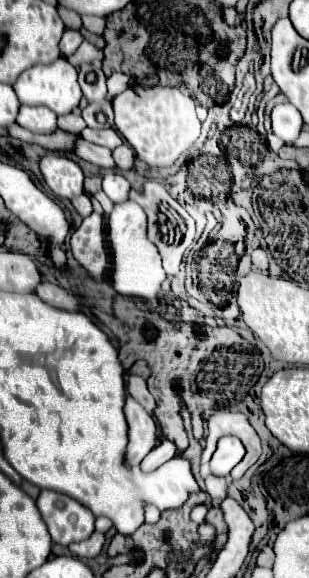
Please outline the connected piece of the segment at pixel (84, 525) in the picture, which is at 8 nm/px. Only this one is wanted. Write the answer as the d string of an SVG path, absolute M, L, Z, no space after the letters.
M44 489L36 499L36 507L48 527L52 541L62 547L84 541L94 531L96 517L92 511L68 495Z

